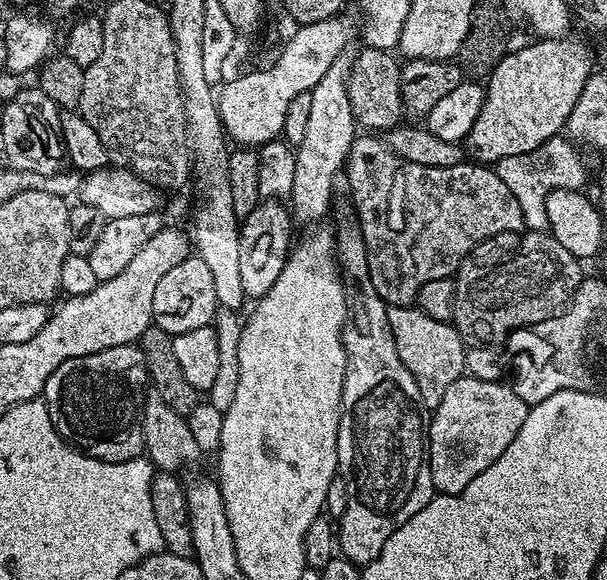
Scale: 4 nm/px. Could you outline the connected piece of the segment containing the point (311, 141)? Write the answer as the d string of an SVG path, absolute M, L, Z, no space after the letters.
M346 51L341 53L331 67L327 67L327 75L315 83L315 87L309 90L311 95L311 111L307 118L307 132L303 135L303 143L295 152L295 183L291 187L288 200L291 204L291 216L298 226L312 226L316 217L321 217L329 209L329 203L333 199L333 180L338 180L339 174L345 168L345 160L349 158L351 143L359 135L359 126L353 108L351 99L347 95L347 83L349 82L349 72L353 66L354 54Z

